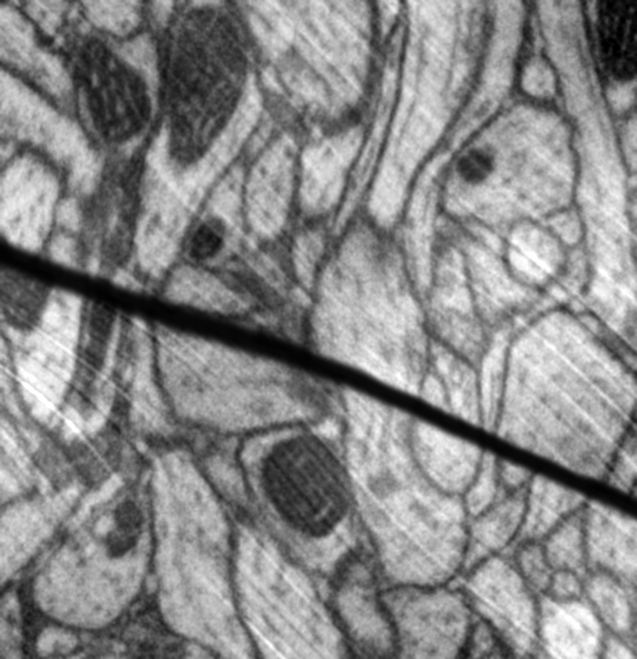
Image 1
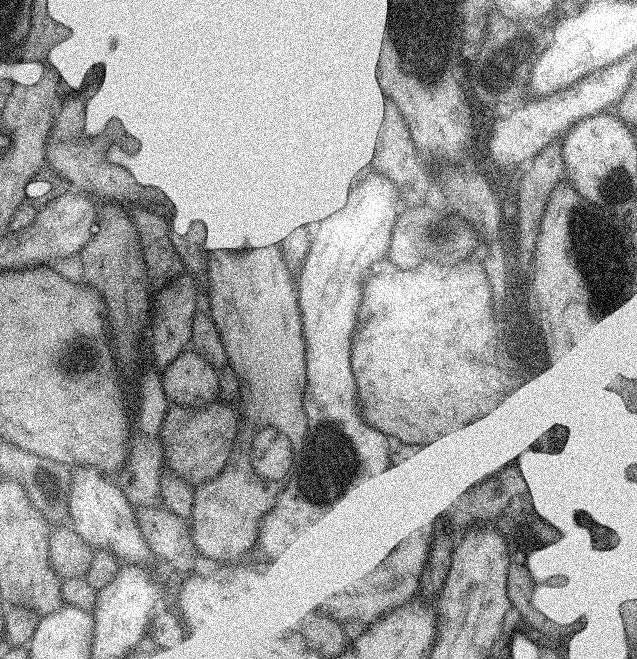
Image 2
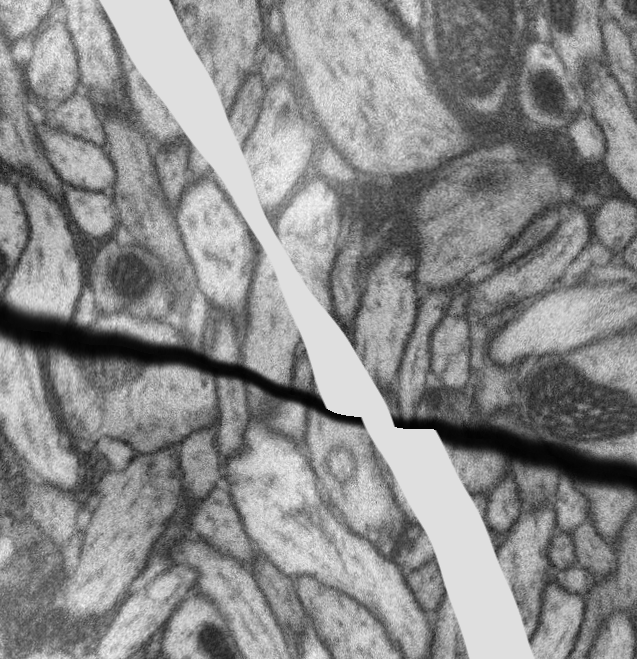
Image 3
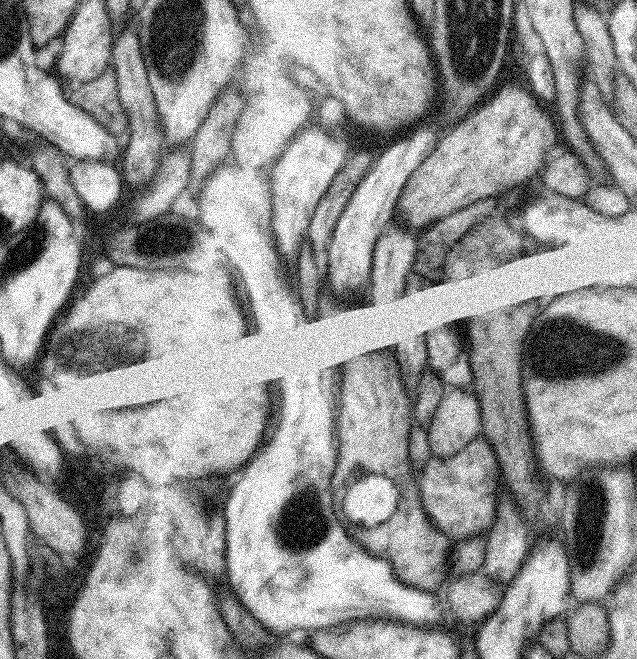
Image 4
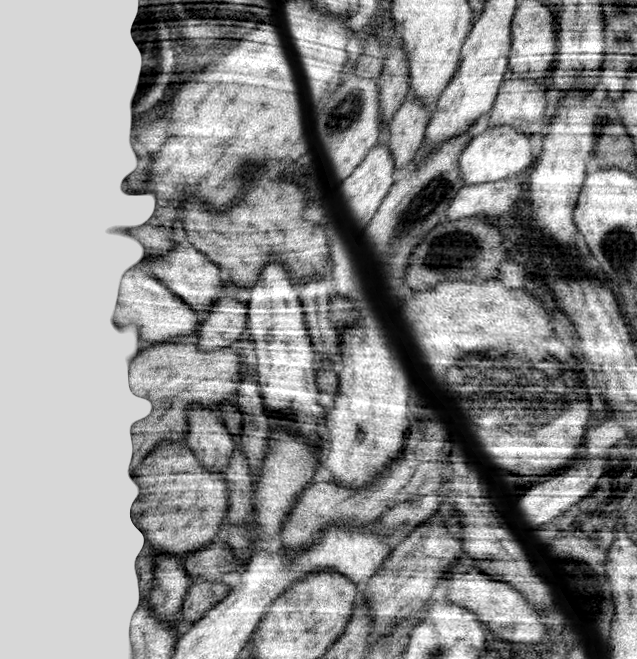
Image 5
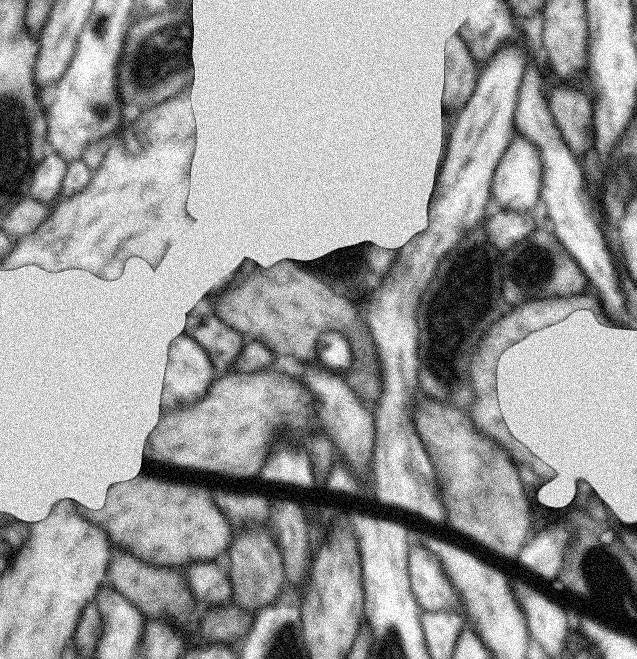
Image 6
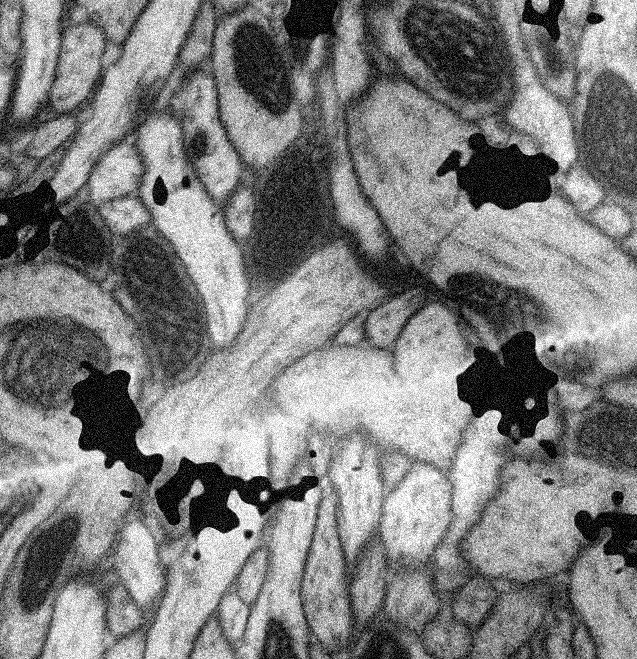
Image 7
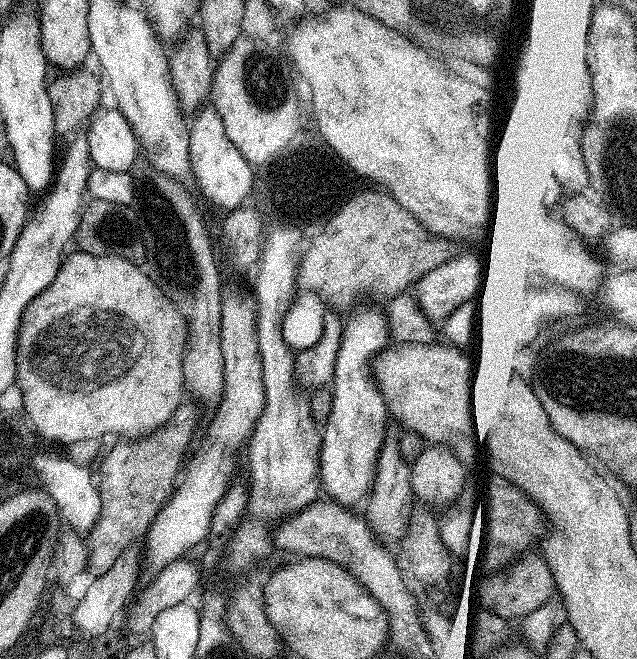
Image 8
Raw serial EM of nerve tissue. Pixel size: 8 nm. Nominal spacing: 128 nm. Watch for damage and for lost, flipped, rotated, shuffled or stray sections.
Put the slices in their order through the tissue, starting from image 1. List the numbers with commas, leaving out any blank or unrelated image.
1, 2, 4, 3, 5, 8, 6, 7

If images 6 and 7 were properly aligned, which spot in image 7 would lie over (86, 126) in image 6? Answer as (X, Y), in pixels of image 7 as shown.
(530, 126)

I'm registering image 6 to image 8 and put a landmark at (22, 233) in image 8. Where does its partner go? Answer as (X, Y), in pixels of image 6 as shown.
(628, 275)

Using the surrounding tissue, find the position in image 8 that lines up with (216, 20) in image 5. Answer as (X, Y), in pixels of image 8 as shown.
(452, 35)

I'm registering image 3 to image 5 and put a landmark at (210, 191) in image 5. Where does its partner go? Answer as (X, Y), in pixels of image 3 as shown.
(474, 211)

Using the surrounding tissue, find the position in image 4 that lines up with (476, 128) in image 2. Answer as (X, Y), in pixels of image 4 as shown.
(132, 160)

